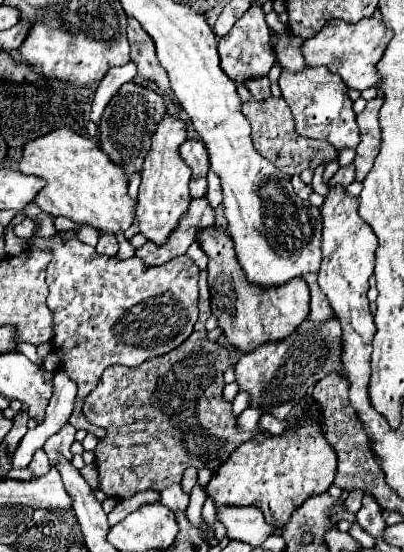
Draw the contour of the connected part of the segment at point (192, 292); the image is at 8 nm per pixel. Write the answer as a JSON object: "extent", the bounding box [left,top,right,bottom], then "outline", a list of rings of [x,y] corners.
{"extent":[28,234,198,440],"outline":[[[54,234],[52,238],[32,238],[28,242],[36,248],[52,248],[54,256],[50,266],[46,268],[46,284],[50,288],[48,308],[54,312],[56,328],[52,342],[60,358],[60,368],[68,370],[78,384],[76,406],[68,422],[76,430],[82,428],[102,440],[106,436],[106,430],[82,418],[84,398],[96,388],[102,370],[110,364],[138,366],[148,358],[162,356],[178,348],[192,334],[192,328],[198,320],[198,266],[188,256],[174,258],[162,266],[146,266],[136,256],[128,260],[118,260],[116,256],[100,256],[92,246],[82,244],[76,238],[60,238],[58,234]]]}

